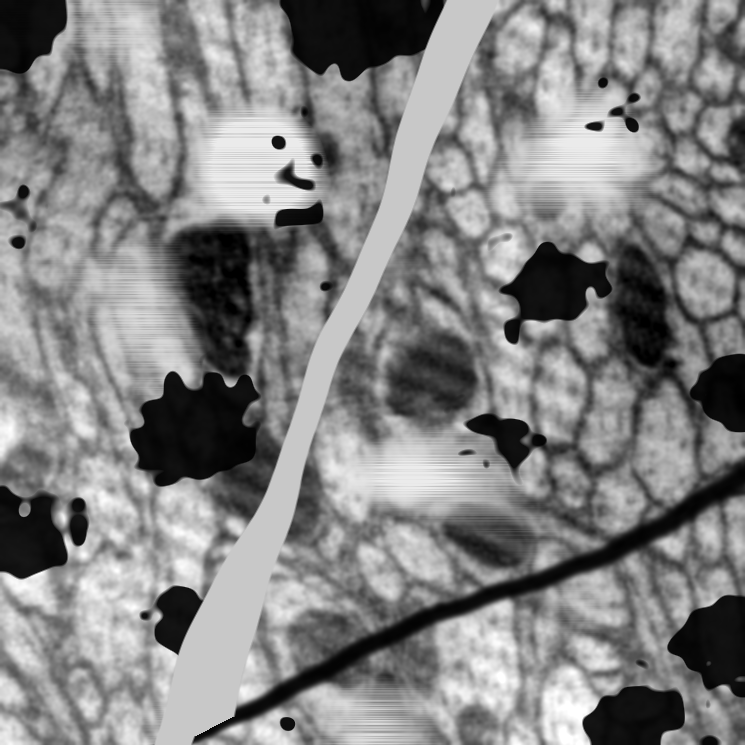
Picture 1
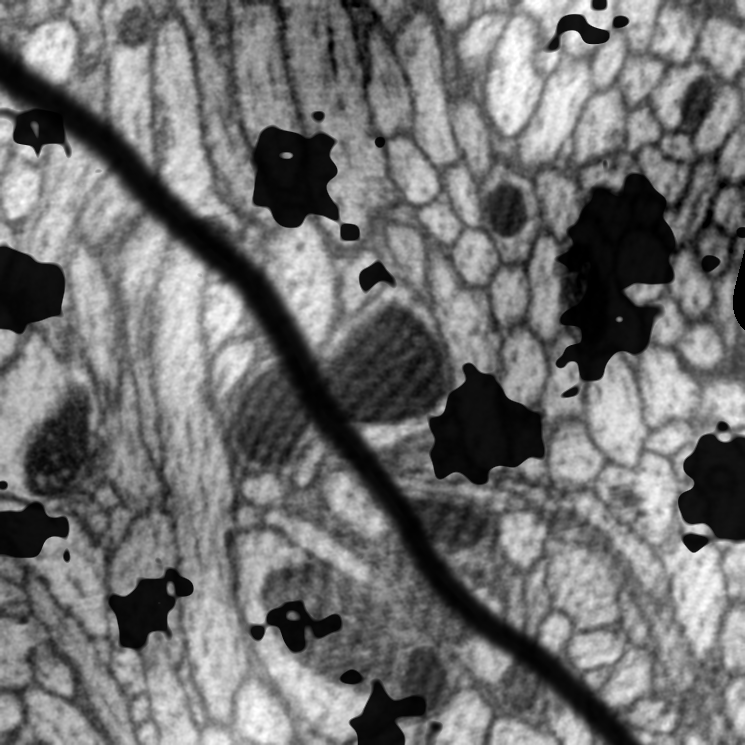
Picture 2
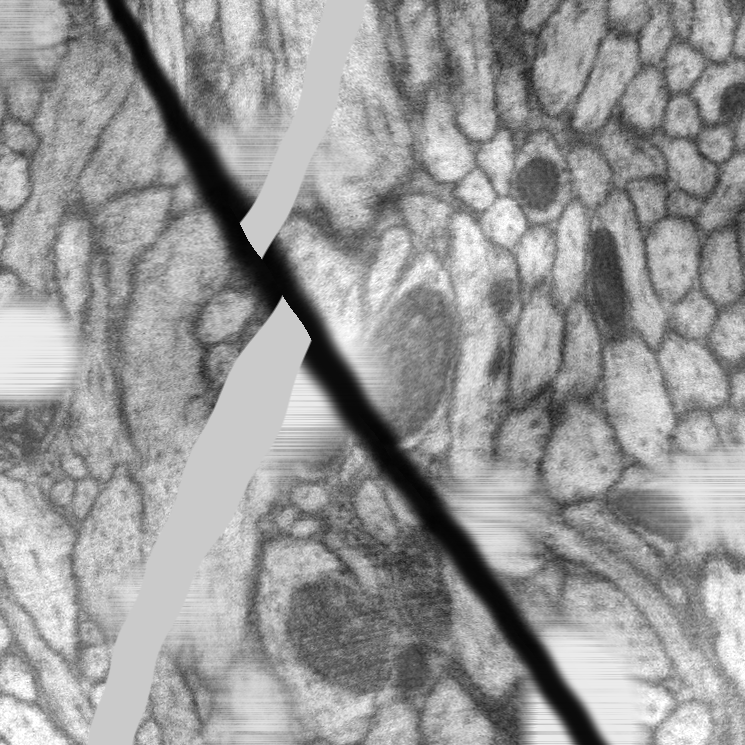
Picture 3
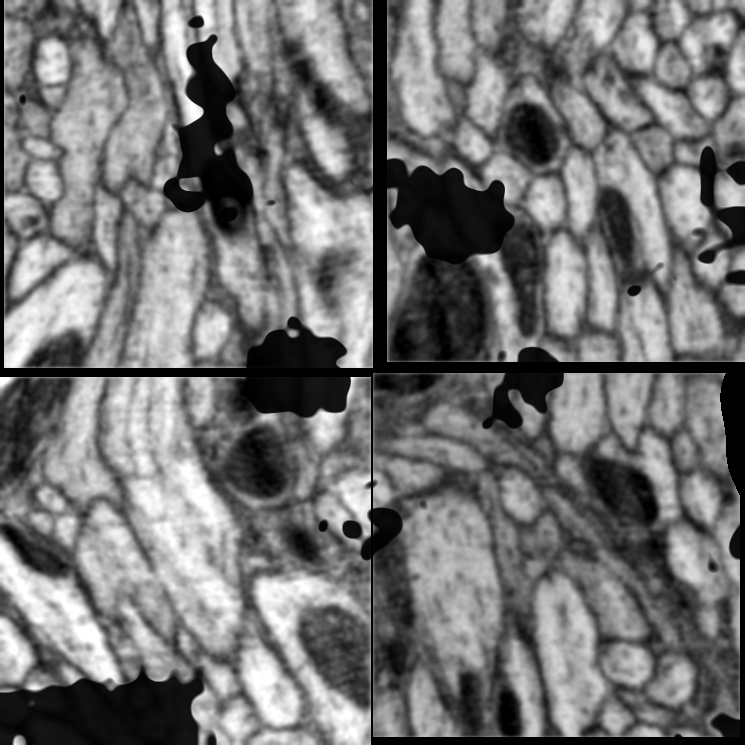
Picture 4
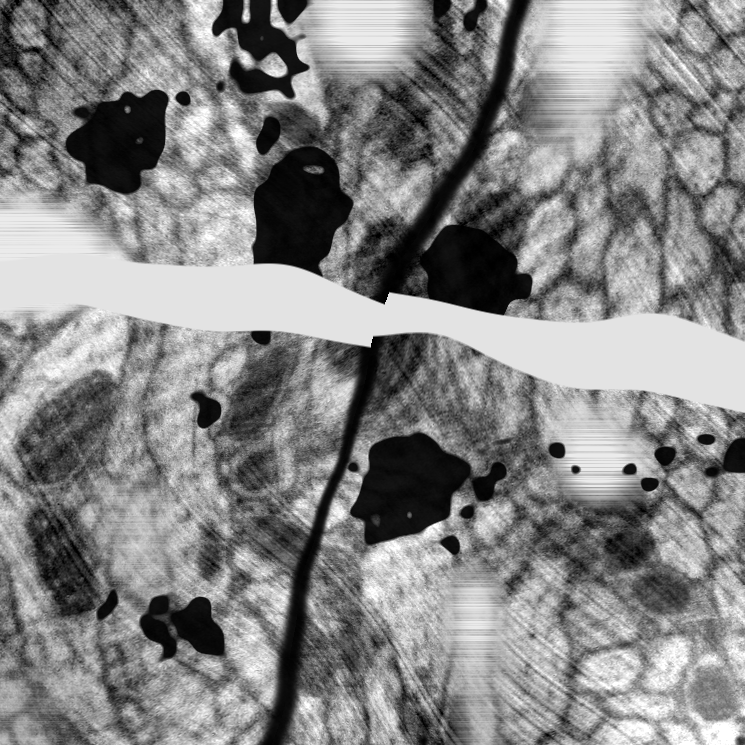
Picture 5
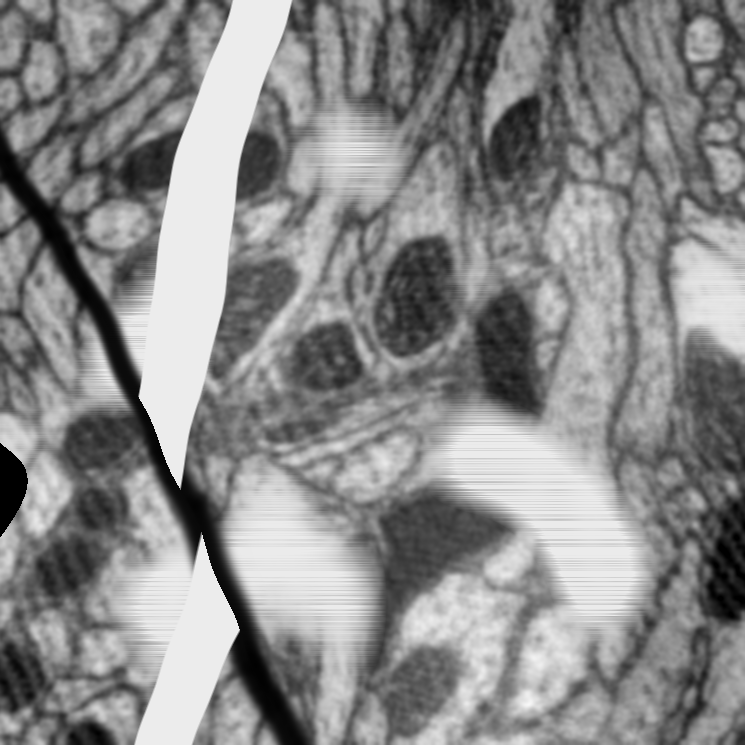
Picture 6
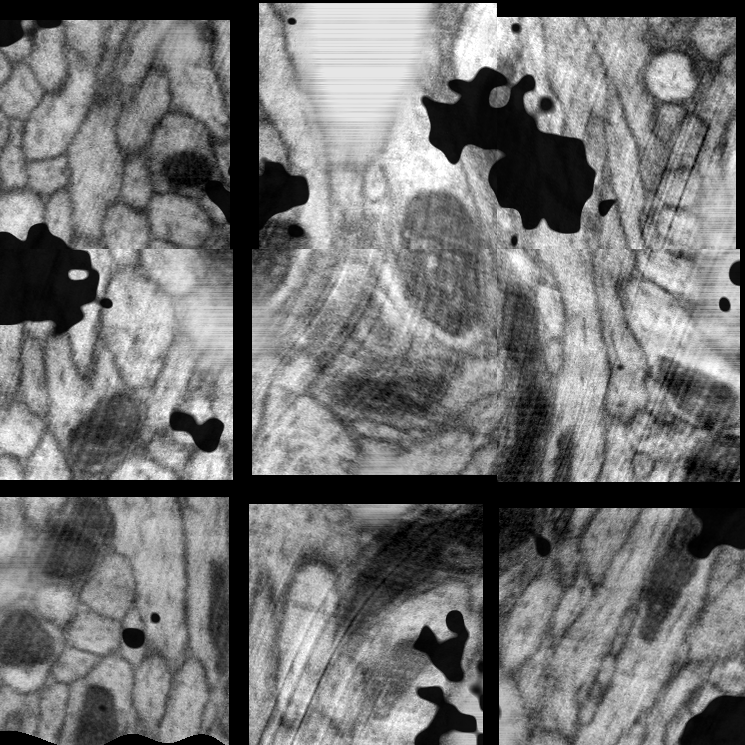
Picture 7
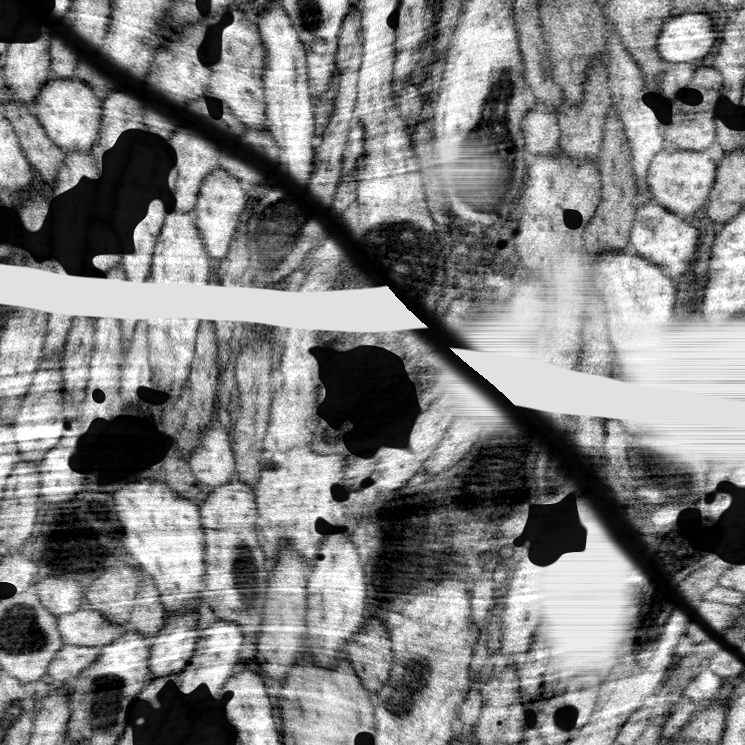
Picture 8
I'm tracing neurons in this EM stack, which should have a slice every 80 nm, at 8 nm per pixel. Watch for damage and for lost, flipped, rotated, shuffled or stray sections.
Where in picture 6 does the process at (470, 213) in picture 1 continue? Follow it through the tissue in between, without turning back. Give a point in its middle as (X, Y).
(302, 167)

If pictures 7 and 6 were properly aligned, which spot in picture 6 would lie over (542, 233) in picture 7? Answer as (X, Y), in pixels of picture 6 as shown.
(558, 199)

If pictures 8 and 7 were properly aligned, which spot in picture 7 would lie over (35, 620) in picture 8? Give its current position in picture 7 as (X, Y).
(30, 620)

